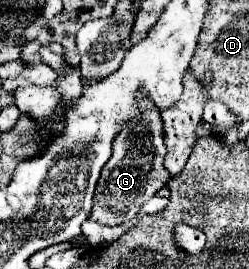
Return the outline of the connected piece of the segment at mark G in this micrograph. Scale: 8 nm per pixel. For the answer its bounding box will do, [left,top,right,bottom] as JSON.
[91,101,169,225]

